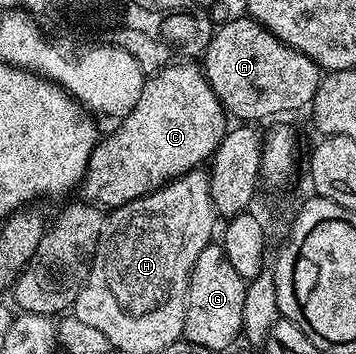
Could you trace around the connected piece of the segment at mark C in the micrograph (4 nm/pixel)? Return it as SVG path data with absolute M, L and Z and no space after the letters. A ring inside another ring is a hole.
M175 63L159 69L145 80L138 103L127 116L121 118L116 131L109 138L103 136L94 146L78 188L79 194L83 195L81 198L89 204L115 209L162 189L169 181L199 168L203 164L201 161L209 162L213 158L228 131L226 121L226 110L197 64Z

